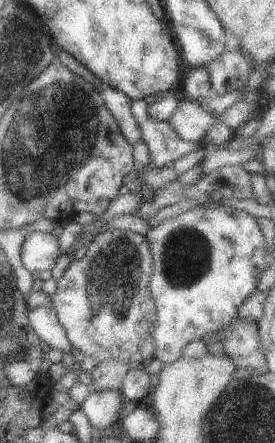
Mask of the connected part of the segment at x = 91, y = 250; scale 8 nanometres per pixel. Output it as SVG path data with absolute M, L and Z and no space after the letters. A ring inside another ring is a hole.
M110 228L94 237L88 244L88 252L84 258L71 261L64 276L57 280L56 293L51 296L52 308L66 332L69 344L81 350L86 357L93 356L98 363L120 359L128 360L137 367L150 362L155 352L152 330L156 326L157 309L149 290L153 274L153 257L146 236Z

